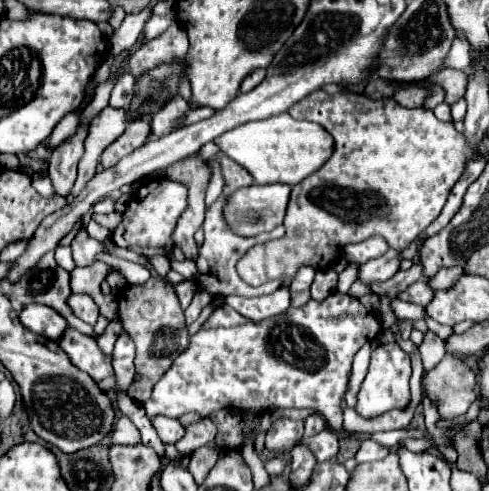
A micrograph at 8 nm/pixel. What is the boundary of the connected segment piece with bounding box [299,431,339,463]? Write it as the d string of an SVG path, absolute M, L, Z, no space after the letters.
M321 431L321 433L317 433L317 435L309 437L309 439L301 439L299 443L307 445L315 453L315 457L317 457L319 463L329 461L329 459L333 459L339 453L339 441L329 431Z

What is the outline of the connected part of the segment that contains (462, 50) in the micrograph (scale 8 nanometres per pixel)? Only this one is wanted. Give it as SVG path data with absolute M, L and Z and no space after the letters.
M457 35L455 41L453 41L453 47L451 47L451 51L449 51L447 59L445 59L445 65L465 71L469 63L471 63L471 49L467 45L467 39Z

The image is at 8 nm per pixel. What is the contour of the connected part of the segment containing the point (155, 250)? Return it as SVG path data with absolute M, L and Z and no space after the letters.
M155 179L143 183L131 201L127 203L127 211L123 213L123 221L117 229L113 229L111 239L125 249L131 249L141 255L169 255L173 249L171 233L177 225L179 215L187 207L187 189L177 181L169 179Z

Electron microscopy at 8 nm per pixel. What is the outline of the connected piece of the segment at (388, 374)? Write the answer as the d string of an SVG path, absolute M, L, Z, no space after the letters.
M379 345L371 351L371 361L367 375L361 383L361 389L357 393L357 405L355 411L363 419L379 417L391 409L405 409L411 403L411 391L409 391L409 377L411 377L411 357L397 345Z

